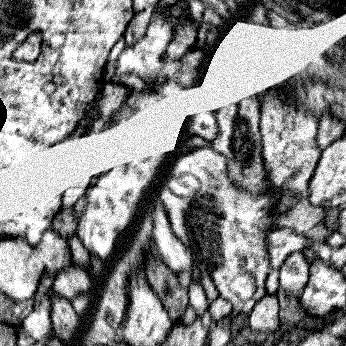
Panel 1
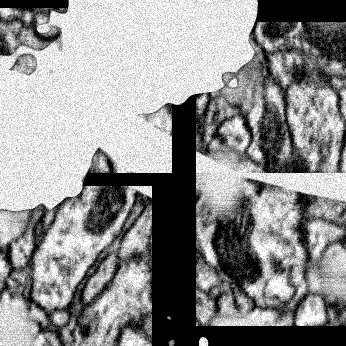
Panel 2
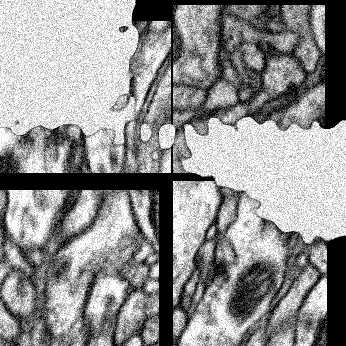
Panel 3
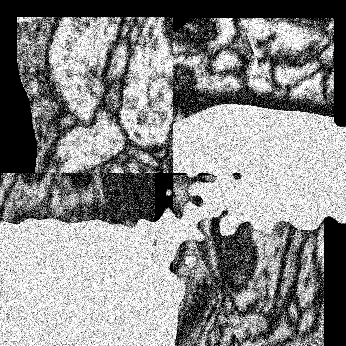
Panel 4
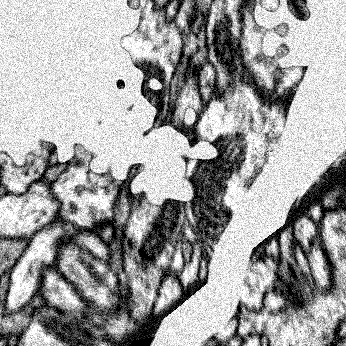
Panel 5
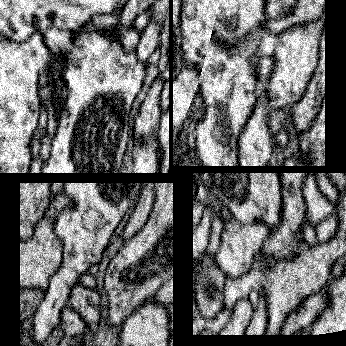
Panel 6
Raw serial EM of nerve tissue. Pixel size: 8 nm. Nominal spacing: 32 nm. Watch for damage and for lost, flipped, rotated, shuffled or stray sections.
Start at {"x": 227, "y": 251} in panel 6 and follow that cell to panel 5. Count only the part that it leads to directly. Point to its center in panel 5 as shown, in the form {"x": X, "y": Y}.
{"x": 252, "y": 279}

